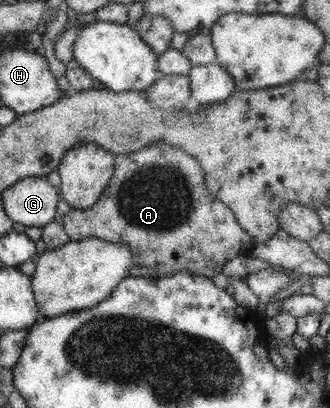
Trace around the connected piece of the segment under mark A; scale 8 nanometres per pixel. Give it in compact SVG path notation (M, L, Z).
M156 142L137 152L115 154L114 167L108 187L102 192L96 205L86 210L71 208L68 213L62 215L61 224L71 241L98 238L125 243L133 251L135 265L152 271L154 278L164 278L178 272L211 278L216 273L222 273L222 266L227 261L236 255L248 254L252 249L253 237L242 229L234 212L218 201L207 188L201 163L182 149L174 149L166 142Z

